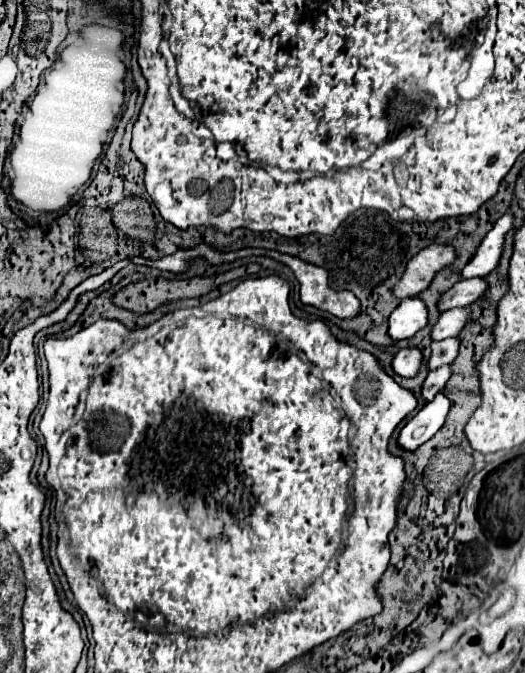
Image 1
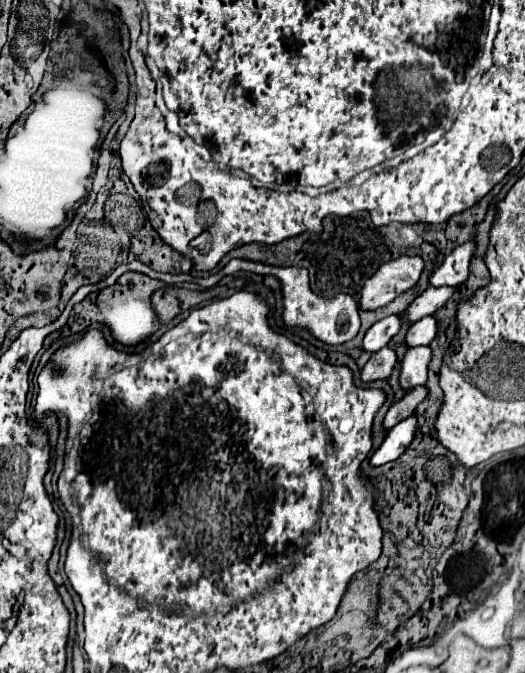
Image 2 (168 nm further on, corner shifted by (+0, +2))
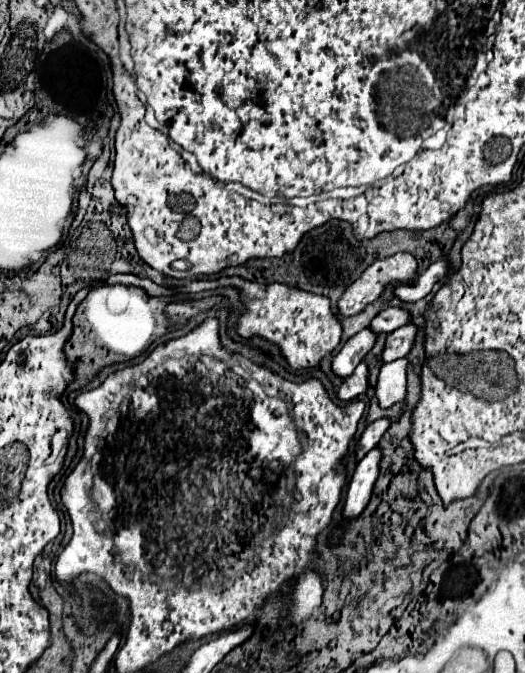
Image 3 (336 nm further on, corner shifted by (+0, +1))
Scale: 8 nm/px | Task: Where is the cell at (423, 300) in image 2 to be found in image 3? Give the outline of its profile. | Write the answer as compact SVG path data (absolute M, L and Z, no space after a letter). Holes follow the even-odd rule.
M387 307L375 315L375 319L369 323L369 329L375 331L377 335L379 333L391 333L397 327L407 325L409 319L411 319L411 315L407 311L403 311L401 307Z

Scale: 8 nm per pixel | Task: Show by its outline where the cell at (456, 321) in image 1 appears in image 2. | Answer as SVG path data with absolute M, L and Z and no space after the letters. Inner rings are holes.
M425 316L423 320L415 322L407 332L407 346L425 346L429 340L437 336L437 318Z

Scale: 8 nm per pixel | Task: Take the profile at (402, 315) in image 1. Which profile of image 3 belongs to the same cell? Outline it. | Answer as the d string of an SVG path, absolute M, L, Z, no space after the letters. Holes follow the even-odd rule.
M363 329L359 331L357 335L353 335L345 345L343 349L331 359L331 371L337 375L337 377L349 377L353 373L353 369L363 361L363 357L369 353L369 349L373 347L377 335L369 329Z

